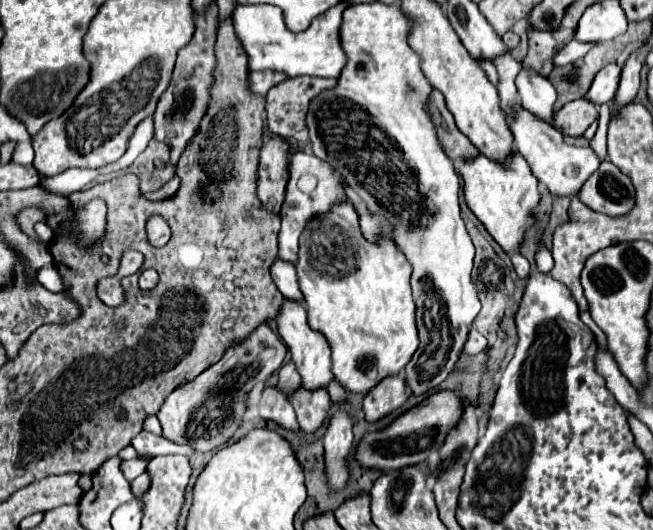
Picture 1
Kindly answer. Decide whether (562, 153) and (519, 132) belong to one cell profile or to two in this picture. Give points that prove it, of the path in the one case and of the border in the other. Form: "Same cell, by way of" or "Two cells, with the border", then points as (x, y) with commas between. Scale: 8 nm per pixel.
Same cell, by way of (542, 138)

